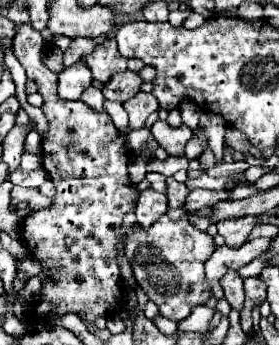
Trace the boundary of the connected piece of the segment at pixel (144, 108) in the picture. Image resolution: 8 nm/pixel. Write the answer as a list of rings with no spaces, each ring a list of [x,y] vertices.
[[[137,93],[133,99],[125,101],[123,107],[129,113],[127,131],[133,131],[133,129],[141,129],[145,125],[147,117],[159,109],[159,103],[151,93]]]

